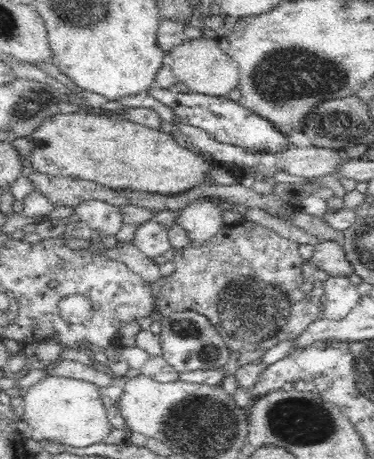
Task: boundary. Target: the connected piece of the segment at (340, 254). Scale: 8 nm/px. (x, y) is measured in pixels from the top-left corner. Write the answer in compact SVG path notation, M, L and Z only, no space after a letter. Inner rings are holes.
M319 241L314 246L312 258L306 262L328 273L329 276L350 277L355 274L352 264L346 259L343 246L334 241Z

